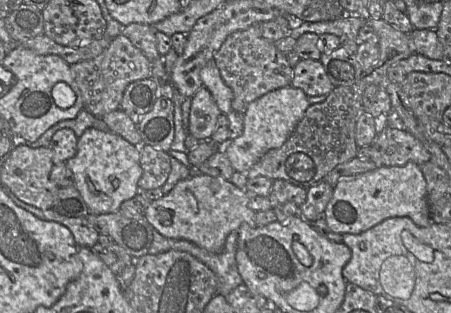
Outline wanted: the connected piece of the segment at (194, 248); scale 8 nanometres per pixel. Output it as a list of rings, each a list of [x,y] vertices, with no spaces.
[[[237,232],[230,233],[226,239],[223,250],[219,253],[209,252],[188,240],[177,239],[177,241],[169,243],[170,247],[163,247],[155,254],[167,252],[169,250],[183,251],[191,254],[214,272],[217,278],[216,293],[225,297],[237,286],[243,284],[235,257],[237,238]]]

